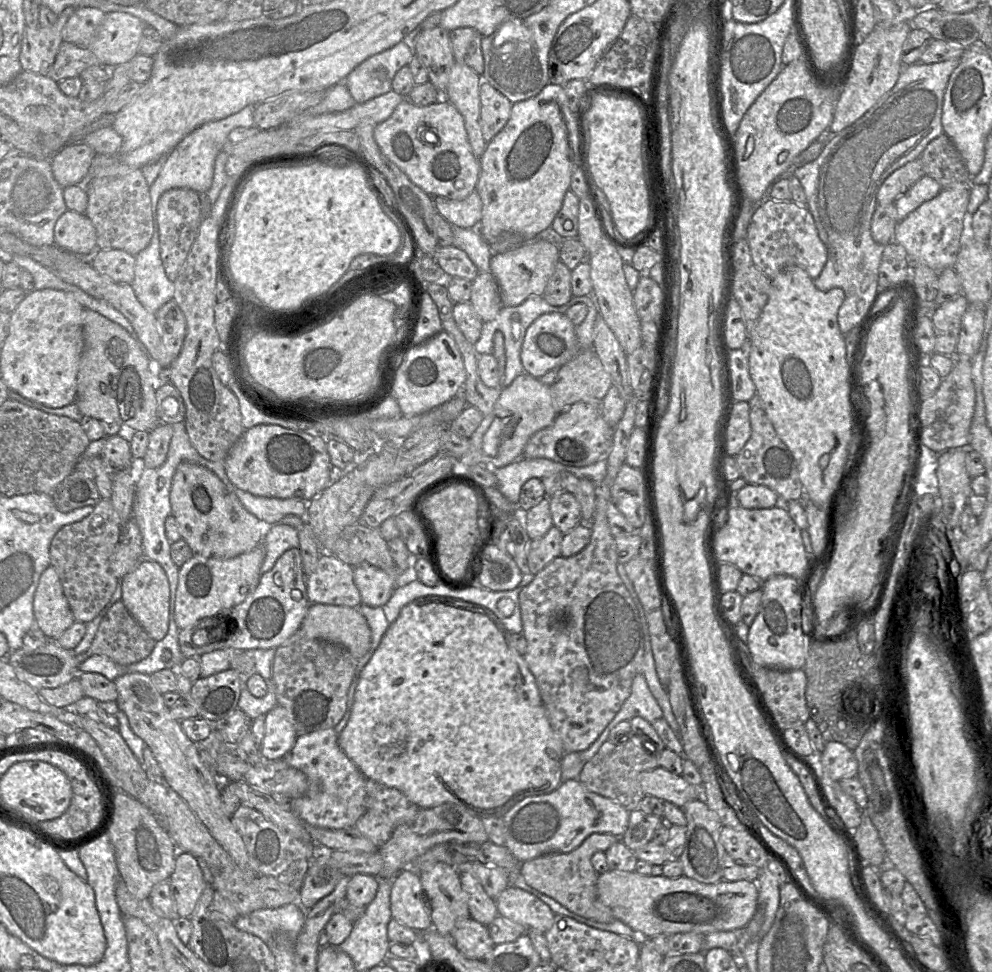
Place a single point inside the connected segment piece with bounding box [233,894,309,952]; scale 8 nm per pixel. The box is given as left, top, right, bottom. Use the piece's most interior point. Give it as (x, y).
(265, 923)

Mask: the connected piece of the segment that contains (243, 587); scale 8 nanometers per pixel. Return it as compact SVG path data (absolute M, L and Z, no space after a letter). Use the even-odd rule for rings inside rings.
M263 545L230 559L194 554L179 569L174 614L178 628L182 630L201 619L216 616L248 598L259 584L265 555Z

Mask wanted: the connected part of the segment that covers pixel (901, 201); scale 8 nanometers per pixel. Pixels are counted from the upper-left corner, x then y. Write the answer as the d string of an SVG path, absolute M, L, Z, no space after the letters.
M924 175L906 193L894 201L898 222L906 218L909 213L924 202L937 196L941 190L940 184L935 179Z

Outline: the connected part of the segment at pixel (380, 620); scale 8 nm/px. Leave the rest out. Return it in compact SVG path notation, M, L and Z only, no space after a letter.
M362 603L358 608L367 619L367 622L371 629L371 647L363 657L358 659L355 674L348 690L345 714L343 715L340 722L334 727L334 730L338 735L344 729L344 727L346 726L350 718L352 707L354 704L355 691L359 682L360 673L364 668L364 666L369 662L369 660L374 655L374 652L378 648L383 635L386 633L387 629L390 626L390 623L388 622L384 610L381 606L372 607Z

